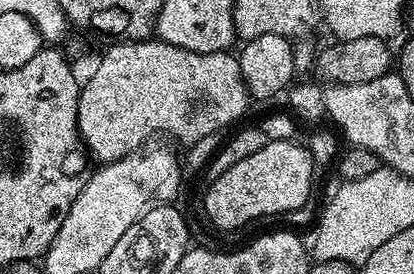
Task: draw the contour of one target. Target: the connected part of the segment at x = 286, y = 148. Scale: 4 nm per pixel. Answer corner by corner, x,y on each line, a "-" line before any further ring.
269,141
260,151
242,159
212,181
204,197
204,211
211,223
226,231
238,229
258,217
288,215
309,200
316,163
307,146
293,141

